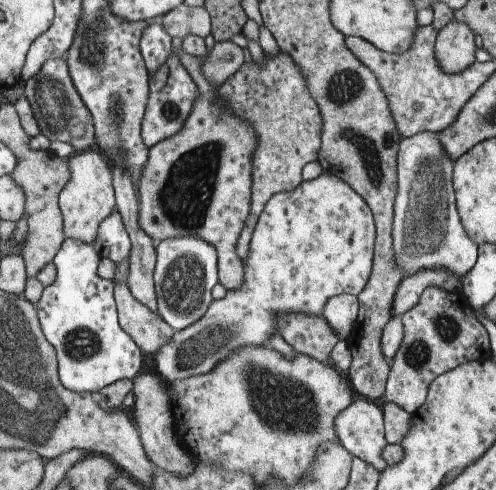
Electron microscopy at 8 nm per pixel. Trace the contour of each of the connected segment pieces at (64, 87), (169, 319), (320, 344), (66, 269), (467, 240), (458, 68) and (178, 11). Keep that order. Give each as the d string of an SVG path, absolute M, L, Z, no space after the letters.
M66 58L44 62L40 72L26 81L24 96L32 108L40 133L50 142L66 142L77 153L92 148L97 142L93 118L72 83Z
M180 236L156 243L157 262L153 273L157 313L175 332L200 321L213 302L213 289L219 284L217 252L212 244L196 236Z
M278 316L278 330L297 354L310 356L322 364L328 363L334 346L339 342L338 334L332 332L323 316Z
M65 238L60 251L53 260L56 266L54 284L44 287L42 298L36 304L42 333L56 350L57 371L60 384L72 392L97 393L102 388L121 379L133 380L142 368L142 350L122 328L114 299L114 283L98 276L98 264L101 258L92 244L84 244L74 238Z
M420 132L415 136L401 140L397 160L397 194L394 202L394 216L392 218L392 238L396 264L404 268L405 276L424 270L438 270L446 268L454 276L462 279L468 275L468 270L474 268L477 262L479 245L468 236L459 209L456 208L454 184L452 184L454 160L444 152L436 133Z
M453 19L438 31L436 60L445 74L464 72L470 64L477 62L474 32L464 21Z
M180 4L176 9L159 18L164 30L172 37L186 37L188 34L202 39L211 35L212 20L205 7L191 8Z

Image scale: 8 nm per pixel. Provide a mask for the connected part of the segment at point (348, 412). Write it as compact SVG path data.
M354 400L334 420L335 434L340 440L340 445L350 452L353 457L364 460L366 464L374 466L380 474L388 468L388 464L382 458L382 450L388 444L385 438L385 426L383 420L383 408L381 403L370 400Z

